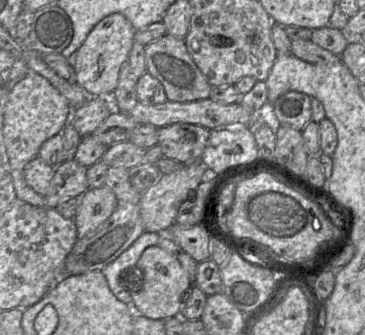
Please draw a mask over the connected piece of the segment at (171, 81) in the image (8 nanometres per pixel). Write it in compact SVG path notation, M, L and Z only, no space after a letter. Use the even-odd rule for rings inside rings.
M166 34L145 46L146 72L163 86L167 100L191 102L209 98L212 86L189 55L184 39Z

